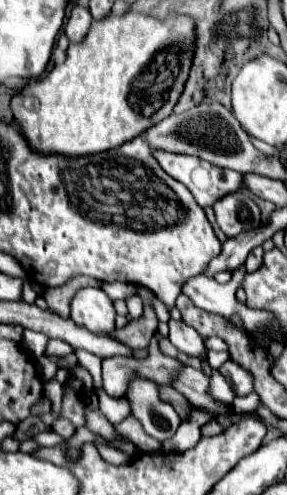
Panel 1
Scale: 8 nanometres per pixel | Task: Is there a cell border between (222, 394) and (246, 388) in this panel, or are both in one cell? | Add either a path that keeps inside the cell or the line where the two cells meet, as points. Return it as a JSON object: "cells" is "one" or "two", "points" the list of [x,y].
{"cells":"two","points":[[219,369],[220,373],[223,374],[225,378],[227,378],[227,380],[230,382],[230,385],[235,389],[237,396]]}

